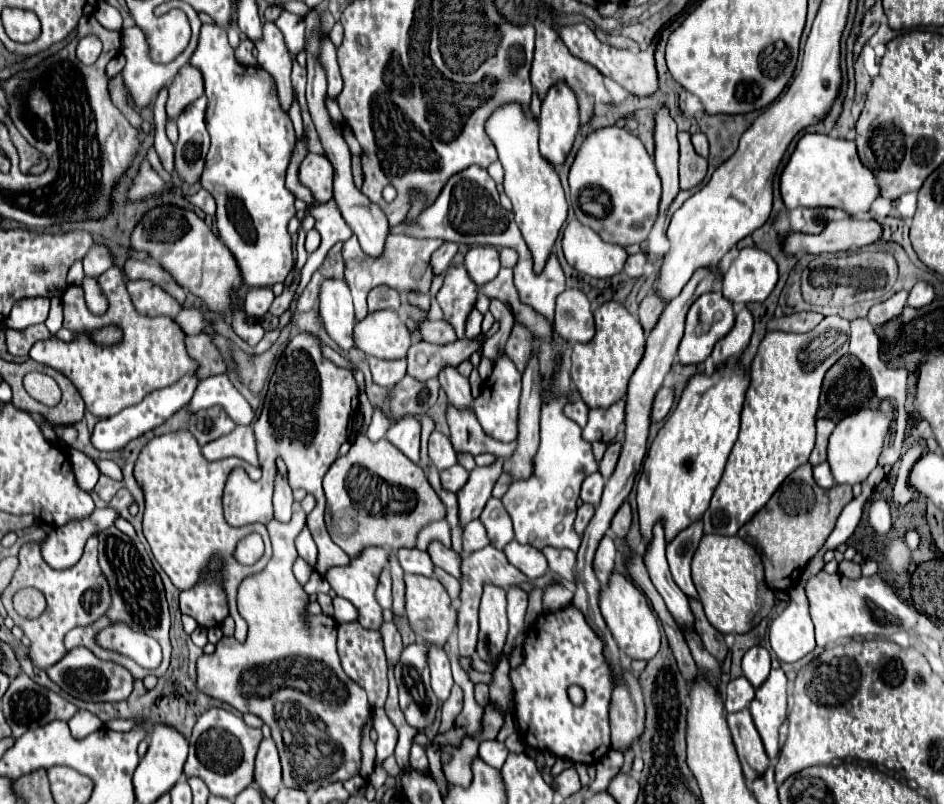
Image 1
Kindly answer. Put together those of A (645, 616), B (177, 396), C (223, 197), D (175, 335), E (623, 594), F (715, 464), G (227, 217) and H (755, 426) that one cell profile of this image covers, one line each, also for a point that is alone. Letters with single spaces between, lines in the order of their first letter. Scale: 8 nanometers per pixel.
A E
B
C G
D
F
H

